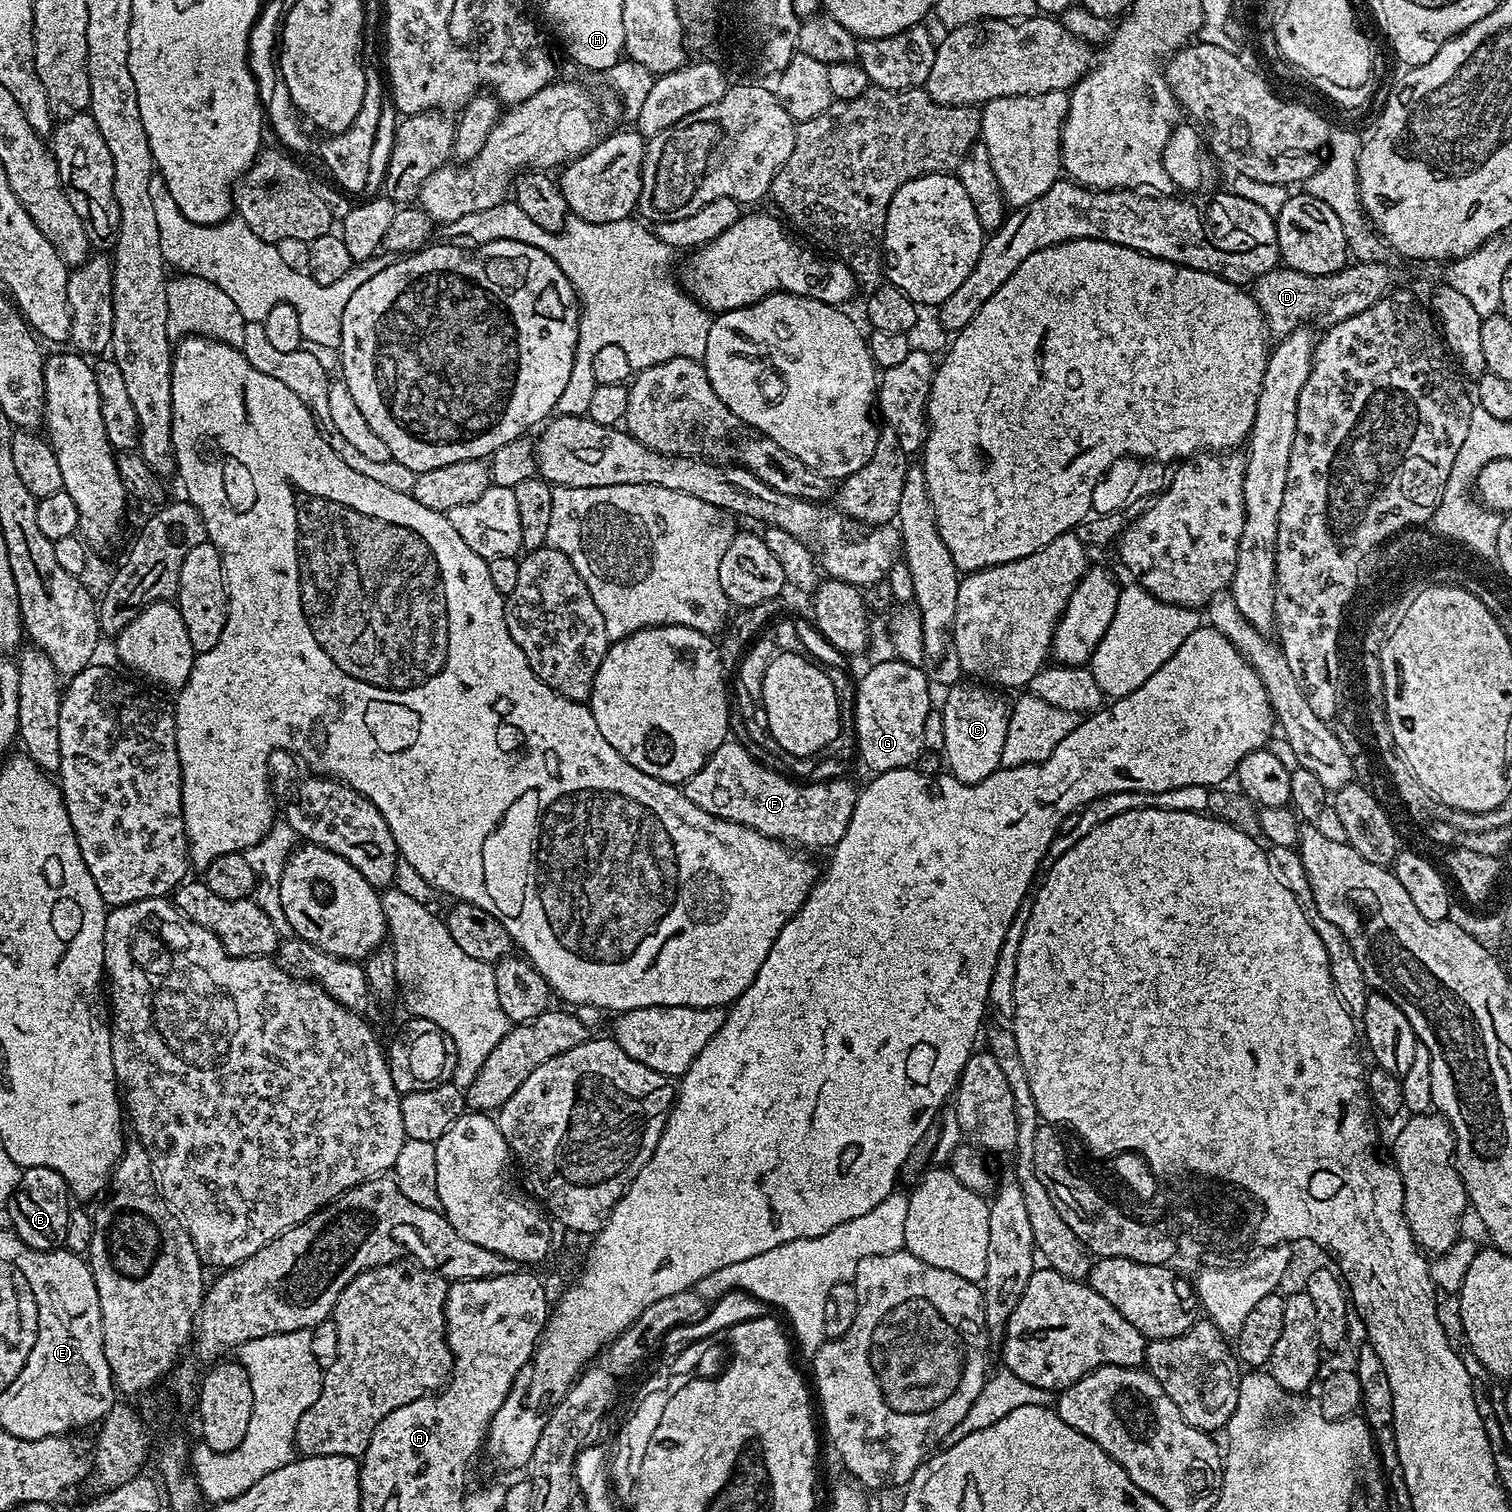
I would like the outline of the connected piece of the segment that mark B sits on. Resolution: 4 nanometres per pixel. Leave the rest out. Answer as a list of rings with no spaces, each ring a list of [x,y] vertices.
[[[46,1166],[25,1168],[20,1181],[8,1201],[8,1218],[11,1231],[16,1233],[26,1247],[36,1252],[52,1252],[63,1245],[66,1238],[66,1222],[70,1211],[70,1193],[58,1170]]]

